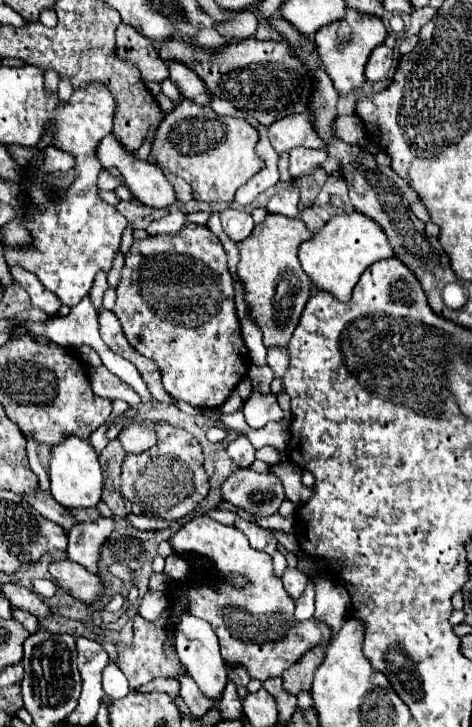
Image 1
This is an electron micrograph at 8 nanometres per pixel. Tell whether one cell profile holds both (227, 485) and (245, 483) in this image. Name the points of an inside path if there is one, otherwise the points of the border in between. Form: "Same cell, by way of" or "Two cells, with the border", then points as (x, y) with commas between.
Same cell, by way of (226, 491), (232, 495)

